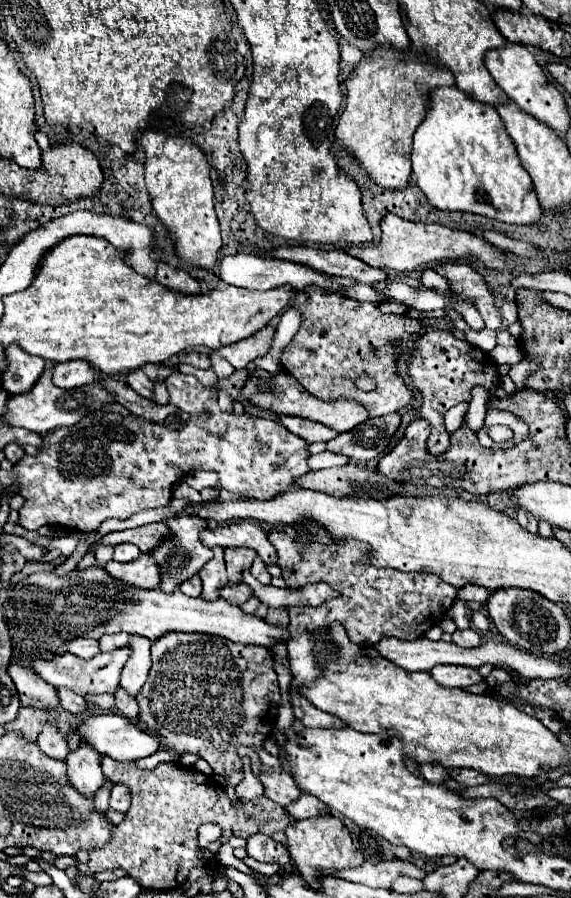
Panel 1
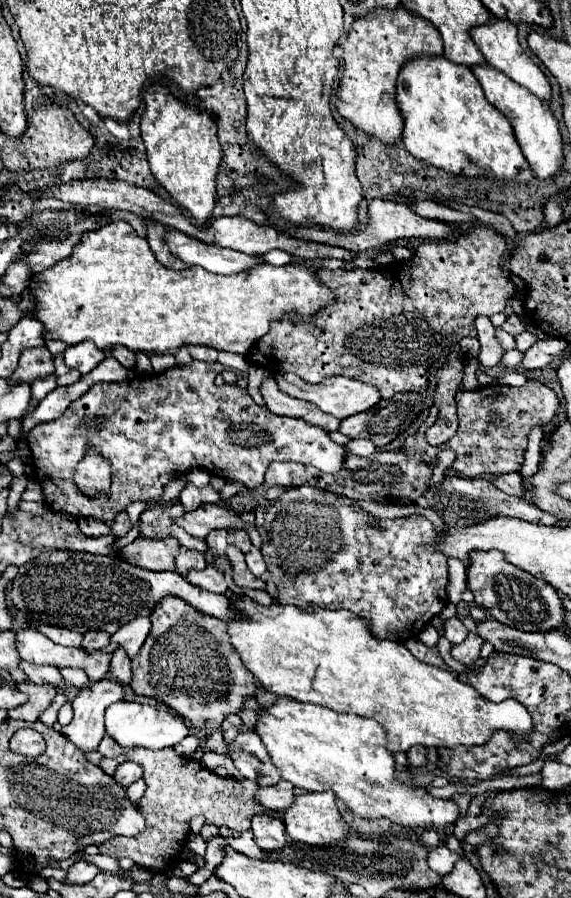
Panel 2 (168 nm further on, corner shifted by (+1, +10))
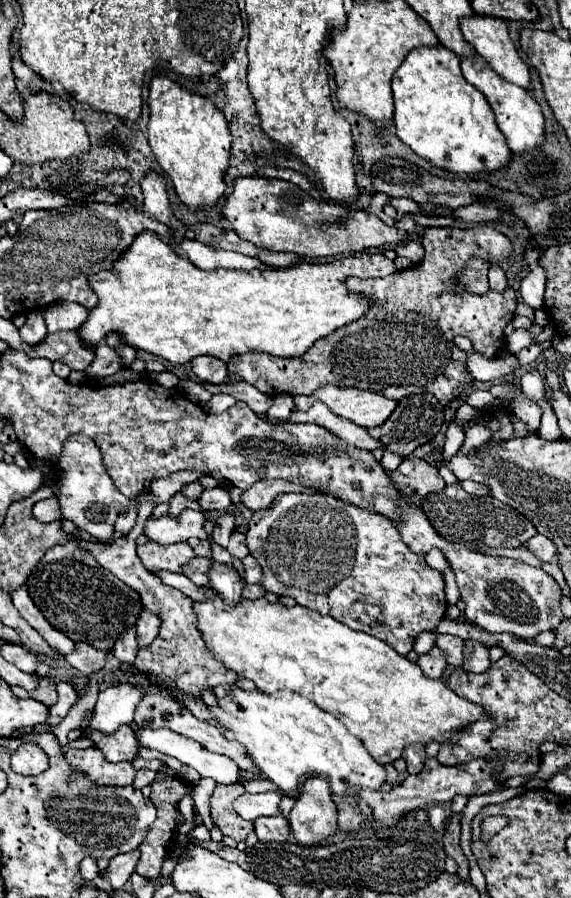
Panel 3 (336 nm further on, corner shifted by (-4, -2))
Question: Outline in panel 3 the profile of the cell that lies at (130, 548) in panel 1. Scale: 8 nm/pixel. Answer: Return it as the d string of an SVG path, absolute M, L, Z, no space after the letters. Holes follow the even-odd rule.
M136 508L124 510L124 514L118 514L116 530L122 532L122 534L128 534L128 532L134 528L134 522L136 522Z

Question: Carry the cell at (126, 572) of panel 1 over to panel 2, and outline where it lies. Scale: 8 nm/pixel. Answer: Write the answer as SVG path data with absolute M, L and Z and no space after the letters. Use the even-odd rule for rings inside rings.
M137 538L119 552L119 558L139 568L165 572L175 570L175 556L179 550L181 546L175 538Z

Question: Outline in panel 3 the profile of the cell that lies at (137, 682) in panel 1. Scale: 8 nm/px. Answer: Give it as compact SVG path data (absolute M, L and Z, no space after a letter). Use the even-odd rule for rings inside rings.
M142 608L140 612L140 618L136 622L136 630L138 630L138 646L148 646L156 634L158 634L158 628L160 628L160 618L158 614Z

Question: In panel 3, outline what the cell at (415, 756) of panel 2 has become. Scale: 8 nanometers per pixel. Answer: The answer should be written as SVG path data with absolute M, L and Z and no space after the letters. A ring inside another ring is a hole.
M408 746L408 750L404 750L402 758L406 760L408 764L408 774L418 774L424 766L424 760L426 760L426 752L424 752L426 746Z

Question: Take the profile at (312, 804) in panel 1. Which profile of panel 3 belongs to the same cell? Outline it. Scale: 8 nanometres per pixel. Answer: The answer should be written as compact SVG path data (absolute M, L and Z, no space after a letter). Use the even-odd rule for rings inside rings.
M262 792L262 794L242 794L234 800L234 810L244 820L256 820L260 816L276 816L280 814L278 802L282 794L280 792Z

